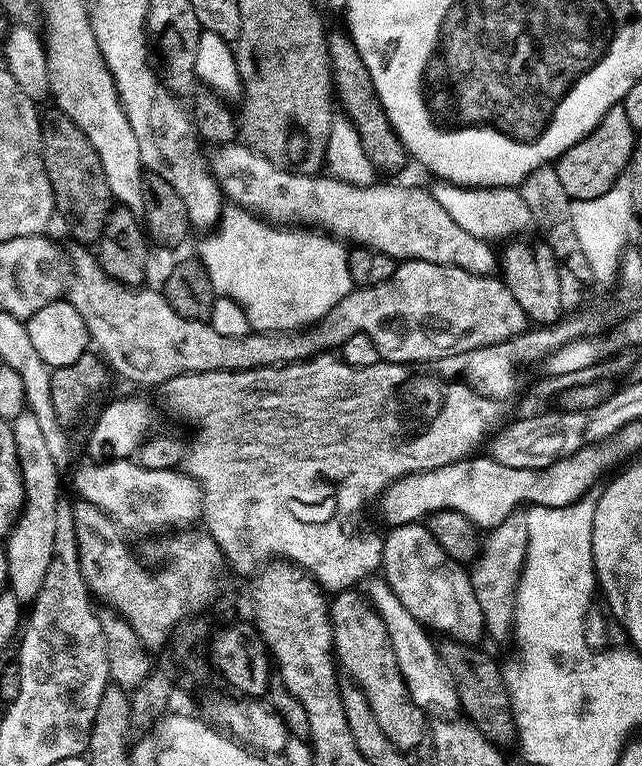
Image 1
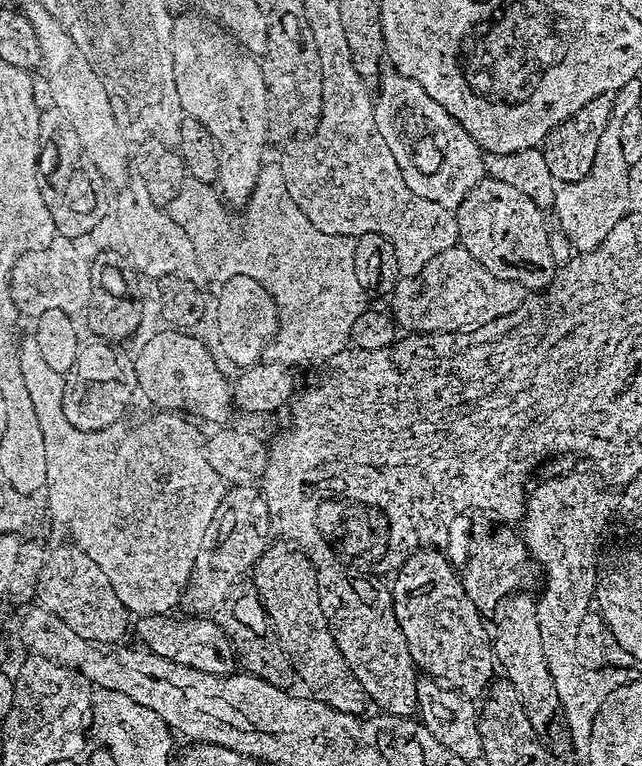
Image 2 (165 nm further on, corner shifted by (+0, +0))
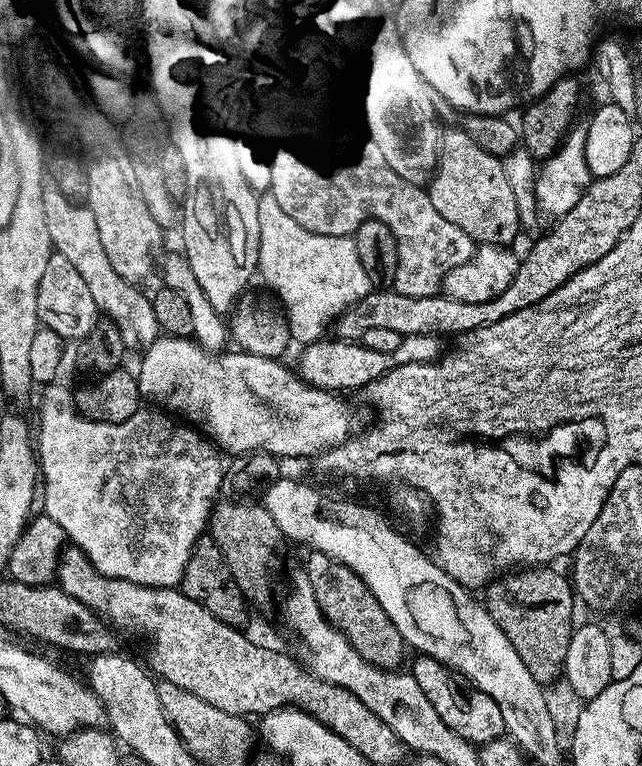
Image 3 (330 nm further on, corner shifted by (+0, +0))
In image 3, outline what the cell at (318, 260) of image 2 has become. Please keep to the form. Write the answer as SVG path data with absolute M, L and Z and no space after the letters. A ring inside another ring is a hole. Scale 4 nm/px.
M270 194L260 200L259 275L280 295L283 307L296 308L296 316L289 315L288 331L291 339L307 346L318 341L337 318L353 305L359 304L370 291L370 281L358 258L352 236L319 236L294 222L290 214L278 206Z

